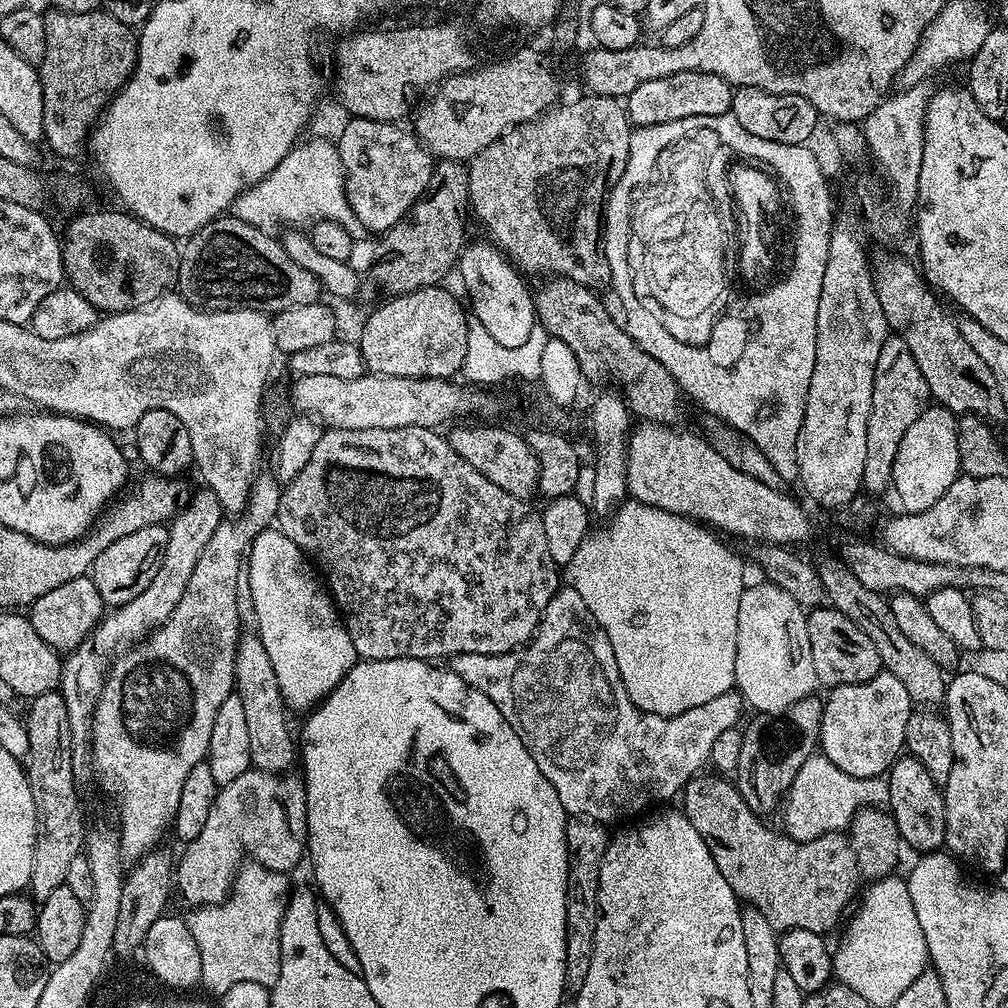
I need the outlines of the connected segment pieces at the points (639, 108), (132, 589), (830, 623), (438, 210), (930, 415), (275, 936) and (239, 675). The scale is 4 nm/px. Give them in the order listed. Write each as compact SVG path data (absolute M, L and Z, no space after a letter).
M670 74L670 78L654 78L650 82L642 82L642 86L638 86L638 90L634 90L626 98L626 111L629 121L642 128L695 116L726 116L732 111L733 91L733 85L718 74Z
M151 524L142 526L142 530L134 530L134 534L118 538L118 542L106 546L106 550L98 554L98 558L92 563L90 575L98 586L105 605L119 606L130 602L138 598L138 594L142 594L142 590L146 590L150 582L154 582L154 574L158 574L158 566L162 562L167 541L167 527L164 524Z
M816 606L807 613L807 633L810 638L810 653L814 670L821 685L834 689L839 684L861 684L879 676L882 671L878 646L870 642L866 634L849 616L831 606Z
M452 166L444 177L435 181L434 187L412 211L398 221L389 232L383 233L380 248L384 257L372 268L372 278L385 284L392 296L401 296L419 288L439 285L448 271L457 267L460 253L466 247L464 240L464 204L469 203L468 168Z
M932 404L915 420L903 436L894 460L893 489L905 513L922 513L934 506L961 473L957 434L959 421L943 405Z
M253 866L241 867L235 874L231 891L218 904L205 904L191 909L192 913L186 916L190 934L197 942L198 952L201 955L201 976L203 986L212 992L223 994L228 988L240 982L256 982L265 986L276 983L280 973L280 927L284 917L284 905L290 895L289 877L274 869Z
M255 630L241 631L236 642L236 683L234 690L242 698L246 713L246 730L250 733L250 758L252 768L277 774L287 771L292 758L297 757L298 744L288 733L288 720L284 717L286 705L278 690L278 678L274 678L274 666L270 666L270 654L262 646L260 633Z

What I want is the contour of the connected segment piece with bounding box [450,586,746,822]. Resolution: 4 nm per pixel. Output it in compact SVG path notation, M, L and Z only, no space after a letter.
M561 586L553 591L552 597L548 600L548 605L544 607L544 614L540 617L540 627L527 647L521 646L510 652L499 652L496 656L474 654L473 652L456 652L453 657L452 664L450 663L450 671L458 674L458 678L466 681L471 688L476 688L482 694L486 694L486 698L490 698L490 702L494 702L494 706L498 706L498 710L502 713L506 722L510 722L513 726L518 725L538 770L542 770L544 777L554 786L565 813L572 818L609 822L608 820L616 820L619 816L632 816L635 812L640 812L643 808L658 803L659 800L668 800L675 792L677 795L684 785L703 769L700 767L709 763L714 750L714 738L718 738L726 730L737 727L741 723L739 721L740 715L743 714L744 710L746 711L743 696L736 690L729 690L723 692L721 696L715 696L710 702L706 702L702 706L694 706L690 711L677 716L666 717L653 712L643 712L630 698L630 694L622 682L622 674L618 674L618 662L614 658L614 646L610 646L610 638L606 638L606 630L602 630L602 626L594 618L594 614L590 614L590 606L586 606L582 594L578 594L578 590L574 590L570 586Z

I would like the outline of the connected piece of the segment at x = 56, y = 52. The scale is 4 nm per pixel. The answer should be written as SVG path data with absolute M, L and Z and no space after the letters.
M55 10L49 13L44 16L46 54L38 65L44 102L44 140L58 155L76 156L124 83L132 77L138 36L129 25L103 10L86 14Z

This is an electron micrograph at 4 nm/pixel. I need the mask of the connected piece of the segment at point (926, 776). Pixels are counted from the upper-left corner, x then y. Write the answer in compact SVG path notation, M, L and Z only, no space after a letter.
M907 754L901 755L893 762L890 771L887 773L886 783L888 785L886 804L890 809L892 818L896 821L896 825L900 831L901 841L907 847L909 844L910 847L917 848L917 853L920 854L929 850L939 849L944 844L944 831L946 830L944 793L938 787L938 781L926 770L926 766L922 766L922 762L918 758Z

